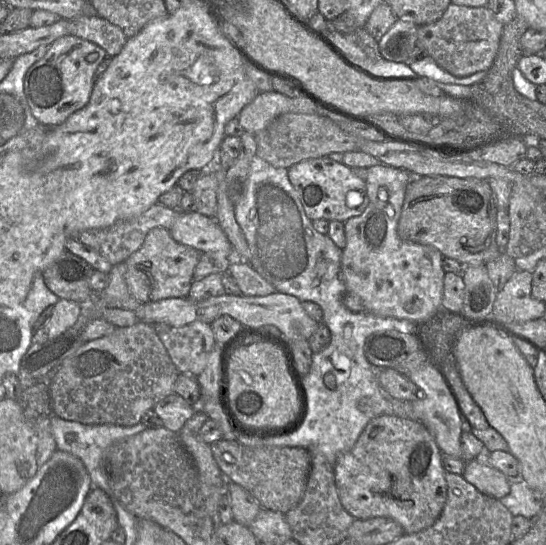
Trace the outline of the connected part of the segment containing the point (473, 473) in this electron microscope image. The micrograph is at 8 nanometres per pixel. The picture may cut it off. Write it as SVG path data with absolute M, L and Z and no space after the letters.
M483 448L476 458L466 462L463 476L481 493L500 499L510 492L511 483L504 473L489 465L488 453Z

